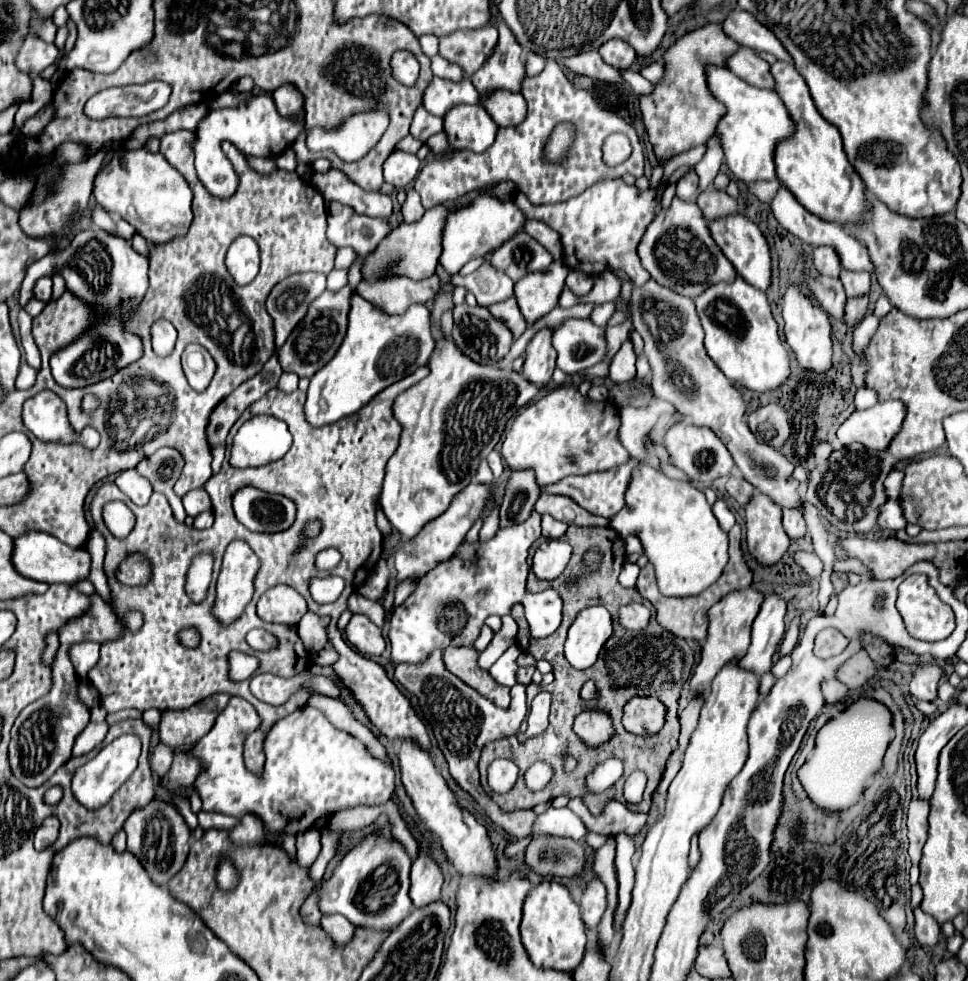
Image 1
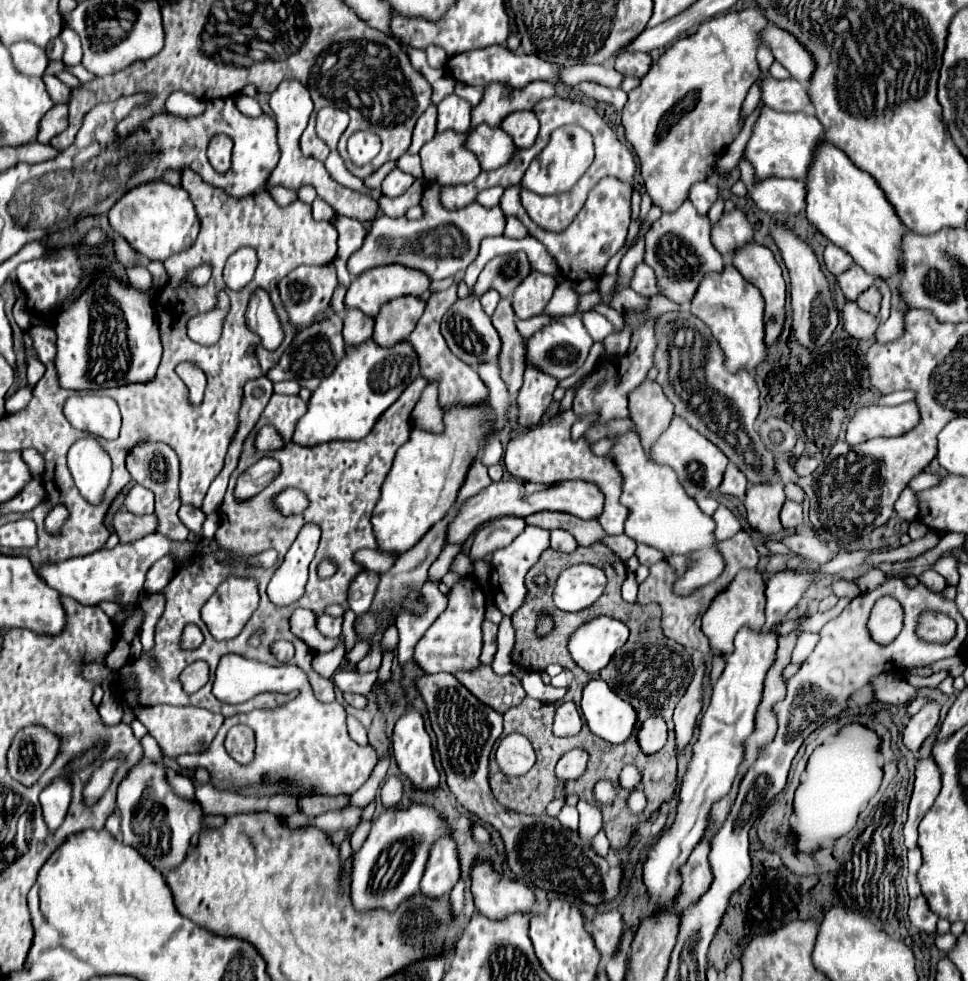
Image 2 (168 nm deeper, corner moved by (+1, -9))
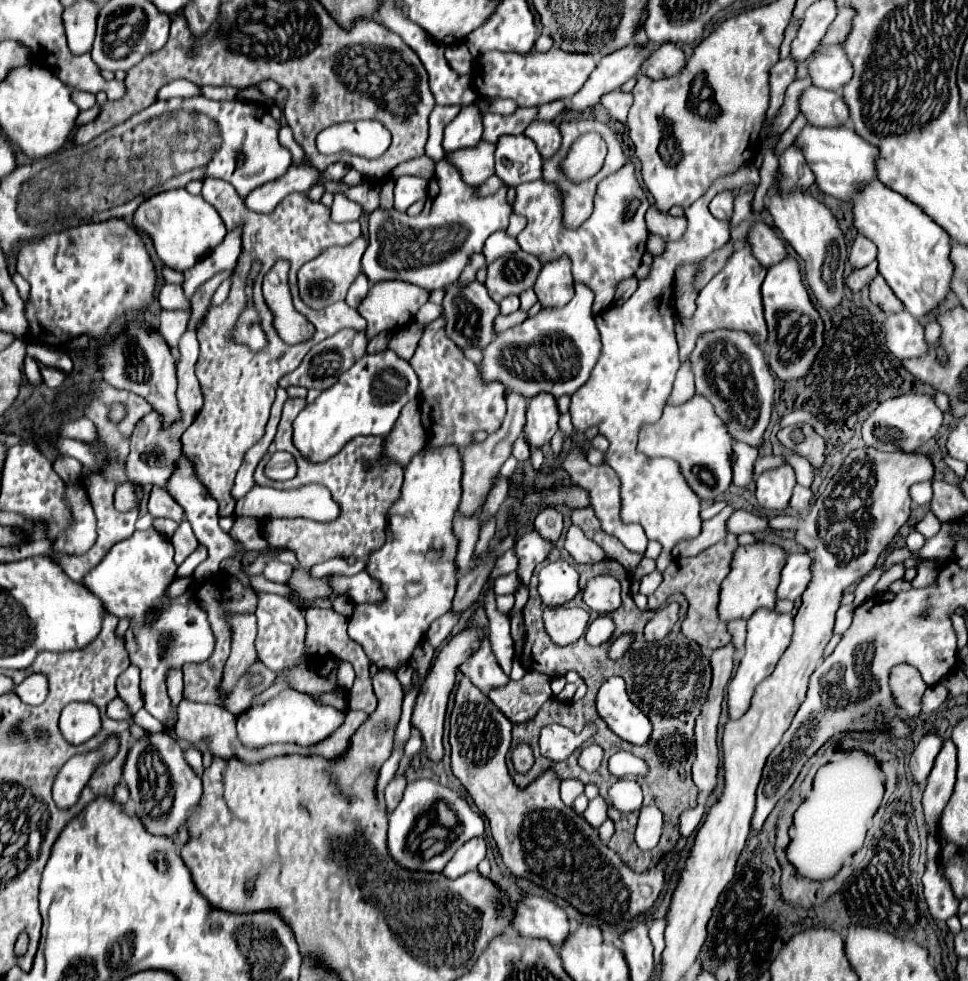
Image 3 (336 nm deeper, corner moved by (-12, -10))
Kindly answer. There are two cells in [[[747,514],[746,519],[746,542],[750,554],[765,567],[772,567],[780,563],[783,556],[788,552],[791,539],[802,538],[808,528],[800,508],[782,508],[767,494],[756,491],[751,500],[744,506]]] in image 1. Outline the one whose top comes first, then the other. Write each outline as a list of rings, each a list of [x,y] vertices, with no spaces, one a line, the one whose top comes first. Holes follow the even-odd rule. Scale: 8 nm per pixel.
[[[756,491],[744,510],[747,510],[744,516],[750,554],[765,567],[777,565],[790,547],[790,538],[782,524],[782,506]]]
[[[782,508],[782,524],[790,540],[802,538],[808,531],[800,508]]]

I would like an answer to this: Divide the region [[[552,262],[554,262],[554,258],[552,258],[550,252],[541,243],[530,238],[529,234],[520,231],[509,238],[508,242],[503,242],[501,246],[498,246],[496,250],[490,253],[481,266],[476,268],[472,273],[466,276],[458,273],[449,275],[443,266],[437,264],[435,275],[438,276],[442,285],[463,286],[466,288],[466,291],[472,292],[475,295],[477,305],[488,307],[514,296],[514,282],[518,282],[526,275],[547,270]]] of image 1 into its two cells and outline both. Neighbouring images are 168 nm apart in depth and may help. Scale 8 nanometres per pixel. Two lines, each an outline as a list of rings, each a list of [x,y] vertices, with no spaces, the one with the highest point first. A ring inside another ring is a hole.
[[[522,231],[498,246],[486,260],[497,270],[502,270],[513,282],[518,282],[526,275],[543,272],[554,262],[550,252],[541,243]]]
[[[486,259],[479,268],[466,276],[458,273],[449,275],[440,264],[437,264],[435,269],[435,275],[438,276],[442,285],[463,286],[466,291],[475,295],[477,305],[481,307],[492,306],[514,296],[513,280],[502,273],[502,270],[494,268]]]

